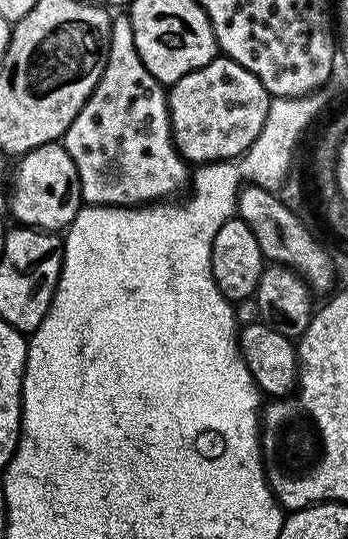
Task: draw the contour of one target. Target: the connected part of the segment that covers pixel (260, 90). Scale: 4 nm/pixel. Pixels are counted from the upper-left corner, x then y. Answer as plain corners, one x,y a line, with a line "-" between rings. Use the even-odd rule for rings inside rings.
225,56
214,58
204,64
204,68
196,68
196,72
180,76
180,80
169,87
166,103
170,109
174,146
190,164
226,162
229,158
238,158
256,140
256,136
260,136
260,128
264,128
271,101
272,95
256,76
252,76
252,72
248,72
248,68

